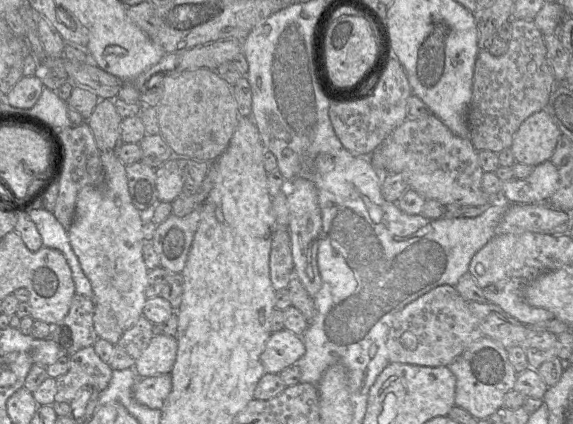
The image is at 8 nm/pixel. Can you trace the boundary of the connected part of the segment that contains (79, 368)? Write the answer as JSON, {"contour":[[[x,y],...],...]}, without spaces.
{"contour":[[[94,347],[80,349],[69,358],[69,370],[56,378],[55,401],[71,402],[86,388],[104,391],[111,378],[111,367],[96,354]]]}

